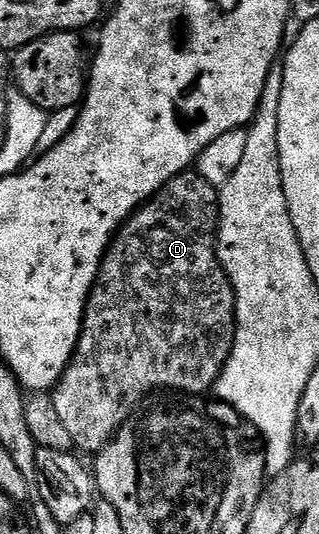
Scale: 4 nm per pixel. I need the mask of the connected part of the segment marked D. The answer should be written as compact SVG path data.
M188 170L182 172L180 176L173 177L153 199L148 200L143 207L137 209L115 233L111 244L103 254L103 264L99 267L95 284L87 299L83 315L83 329L79 335L75 352L71 355L69 366L63 371L61 378L55 383L54 389L50 393L53 398L53 406L57 406L57 415L61 418L61 423L65 425L65 430L69 430L69 438L73 438L75 448L80 453L98 454L114 438L116 430L148 399L146 396L150 392L157 391L158 388L168 388L171 391L168 393L171 394L189 396L207 394L214 389L235 341L235 291L231 285L231 279L227 277L227 271L219 263L218 235L219 194L216 185L205 182L205 178L201 178L198 171L195 170Z

